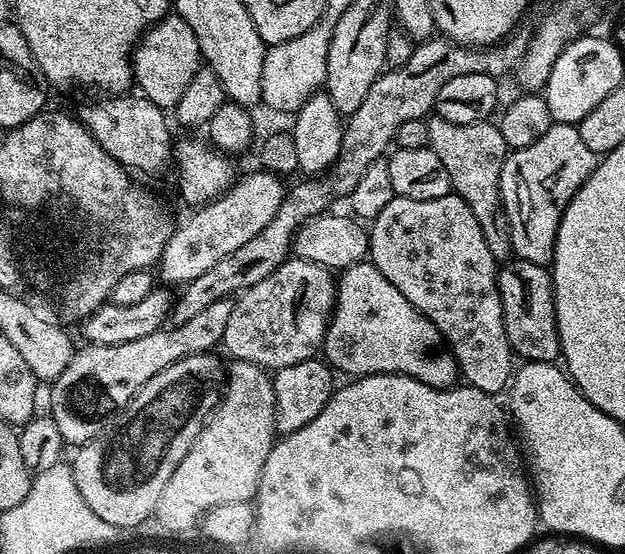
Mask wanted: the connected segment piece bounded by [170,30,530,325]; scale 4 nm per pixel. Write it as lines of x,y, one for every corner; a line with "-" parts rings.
517,31
498,44
487,48
469,48
463,44
455,44
447,38
433,38
422,40
416,44
414,54
406,58
400,68
388,68
370,86
370,94
366,94
362,106
354,110
347,117
342,150
338,154
335,164
326,174
315,178
304,178
301,184
287,189
282,206
278,206
278,214
266,222
266,226
250,242
238,246
226,258
218,258
206,274
198,274
189,284
183,285
181,296
175,297
170,313
173,325
185,324
194,318
194,314
206,310
206,306
219,300
235,297
248,288
253,288
262,278
270,278
278,266
289,259
292,252
292,241
296,239
296,230
303,226
310,218
323,216
328,208
339,196
351,197
354,186
358,186
358,178
366,171
370,162
381,159
393,147
398,126
405,122
425,119
435,109
438,90
461,74
490,74
497,78
515,73
516,67
528,49
530,36
526,31

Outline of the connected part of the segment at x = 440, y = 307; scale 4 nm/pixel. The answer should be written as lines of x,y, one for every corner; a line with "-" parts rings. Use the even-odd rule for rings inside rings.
449,194
442,198
430,198
429,200
407,200
398,195
393,196
390,202
386,202
382,214
378,214
375,220
371,221
368,234
368,254
373,266
382,274
386,274
388,281
394,286
398,286
398,290
402,290
402,298
406,298
406,302
410,302
423,316
430,318
430,322
434,322
434,326
447,344
449,352
456,359
459,375
463,379
465,376
468,379
465,381
471,387
493,394
500,394
503,388
505,391
509,387
514,375
514,363
512,364
514,353
506,338
506,326
502,318
502,298
496,285
498,261
494,258
494,254
490,254
490,246
486,246
486,238
482,238
482,226
478,226
478,218
474,218
474,214
470,214
470,206
466,206
466,202
461,196

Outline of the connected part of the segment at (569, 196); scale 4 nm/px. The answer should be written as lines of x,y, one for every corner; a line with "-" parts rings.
553,122
534,146
509,151
502,166
500,193
510,226
512,250
519,259
551,265
560,219
597,163
598,153
582,142
579,127
574,124

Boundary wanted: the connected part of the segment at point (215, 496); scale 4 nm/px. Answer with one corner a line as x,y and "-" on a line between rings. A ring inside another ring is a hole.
232,360
226,368
226,387
212,410
211,416
204,422
204,428
198,434
194,446
178,462
178,470
170,474
170,482
162,490
162,498
158,498
158,506
154,513
157,520
168,532
188,532
199,525
204,515
226,502
251,501
256,495
256,487
260,485
262,466
266,466
266,458
270,454
276,432
276,399
272,376
257,364
245,360

